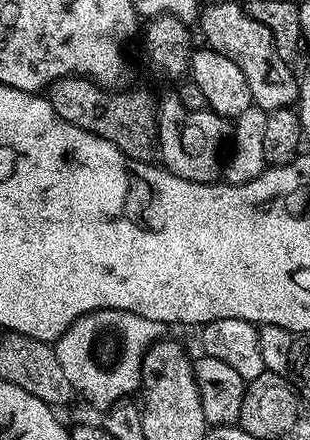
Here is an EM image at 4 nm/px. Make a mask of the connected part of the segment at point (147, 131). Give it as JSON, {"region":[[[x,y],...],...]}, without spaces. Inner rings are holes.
{"region":[[[61,77],[53,82],[47,90],[47,96],[51,107],[67,123],[75,123],[75,127],[83,127],[83,131],[91,131],[99,139],[107,139],[123,155],[131,161],[150,160],[149,156],[154,156],[155,142],[157,139],[157,110],[154,102],[149,102],[149,97],[145,93],[117,93],[121,91],[110,91],[108,88],[96,85],[88,77]]]}

